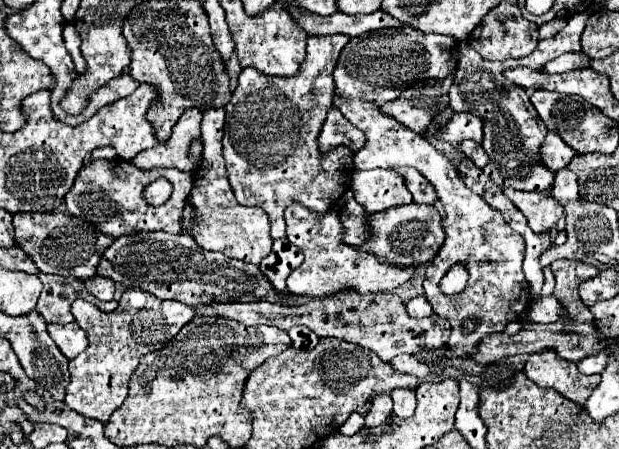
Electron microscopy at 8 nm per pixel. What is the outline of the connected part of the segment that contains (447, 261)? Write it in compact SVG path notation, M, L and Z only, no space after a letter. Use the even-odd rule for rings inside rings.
M335 99L335 107L341 109L341 113L365 133L367 143L353 155L353 169L365 171L375 167L385 169L399 169L399 167L415 167L423 177L433 183L437 189L439 201L445 207L445 243L439 249L439 253L433 257L433 261L427 265L425 271L425 295L433 307L433 313L447 319L451 323L451 337L447 341L449 355L447 365L455 365L471 375L483 375L485 365L471 361L467 355L471 349L479 343L483 335L491 335L497 331L503 331L509 321L525 321L525 311L529 307L529 285L525 281L525 275L521 271L525 243L519 233L515 233L495 211L489 207L477 193L469 191L459 177L455 165L437 151L425 137L413 133L411 129L403 127L395 119L389 119L379 111L377 105L367 103L363 99L353 101L339 101ZM463 261L469 267L469 283L467 287L457 295L443 295L439 291L439 281L445 275L445 271L457 263ZM469 319L479 319L477 327L467 333L463 331L463 323Z

